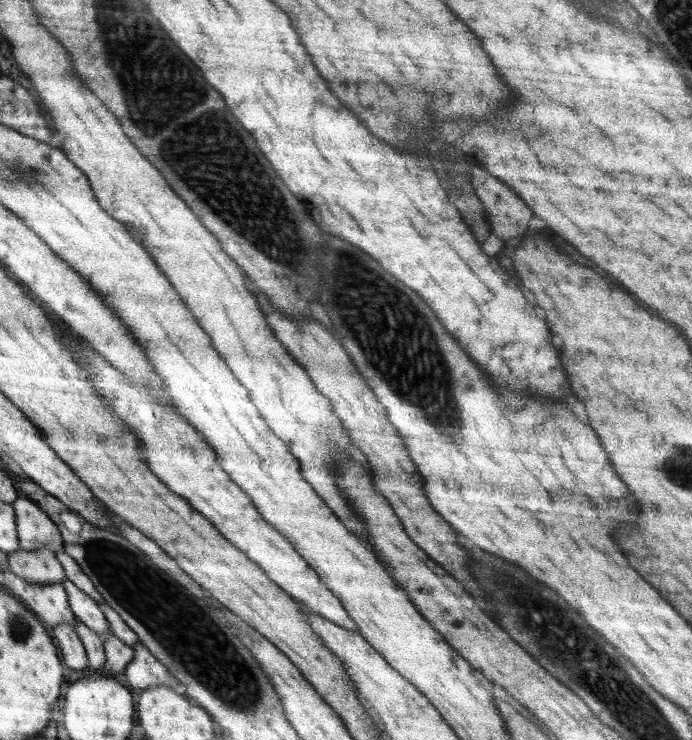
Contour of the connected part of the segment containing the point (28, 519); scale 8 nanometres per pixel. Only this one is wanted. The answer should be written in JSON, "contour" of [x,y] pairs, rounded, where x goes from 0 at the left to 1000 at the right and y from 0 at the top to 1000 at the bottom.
{"contour":[[[29,669],[20,681],[23,716],[27,727],[27,741],[32,743],[58,743],[69,741],[75,746],[94,743],[90,719],[84,719],[84,709],[61,692],[43,673]]]}

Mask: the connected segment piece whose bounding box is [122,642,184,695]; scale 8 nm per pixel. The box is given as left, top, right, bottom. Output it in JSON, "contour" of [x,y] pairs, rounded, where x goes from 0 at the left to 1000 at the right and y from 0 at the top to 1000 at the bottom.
{"contour":[[[199,868],[192,874],[194,886],[178,908],[176,920],[195,938],[212,932],[214,927],[243,927],[263,939],[266,927],[218,881]]]}

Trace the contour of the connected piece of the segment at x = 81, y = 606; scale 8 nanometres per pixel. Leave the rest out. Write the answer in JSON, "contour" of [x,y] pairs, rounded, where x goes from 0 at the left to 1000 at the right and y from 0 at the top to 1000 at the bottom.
{"contour":[[[94,782],[90,792],[94,796],[101,824],[105,824],[108,835],[142,857],[146,864],[150,864],[150,857],[158,854],[159,846],[142,815],[111,793],[107,793],[107,789],[97,782]]]}

